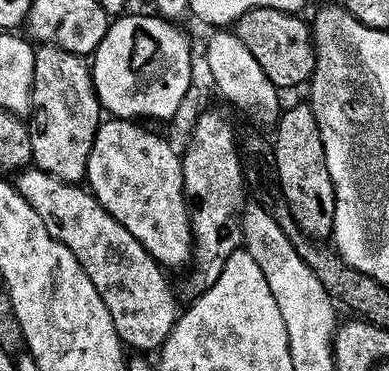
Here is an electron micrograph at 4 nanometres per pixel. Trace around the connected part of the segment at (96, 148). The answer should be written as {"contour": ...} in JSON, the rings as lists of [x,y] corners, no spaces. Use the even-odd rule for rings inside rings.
{"contour":[[[122,118],[101,121],[88,157],[87,189],[106,213],[114,216],[114,220],[118,220],[118,224],[122,224],[122,228],[126,228],[126,232],[130,232],[130,236],[134,236],[134,240],[138,240],[138,244],[150,252],[155,262],[165,268],[184,266],[187,262],[189,265],[194,258],[194,243],[188,201],[184,198],[181,155],[178,150],[176,154],[175,148],[166,139],[140,126],[143,125]]]}

